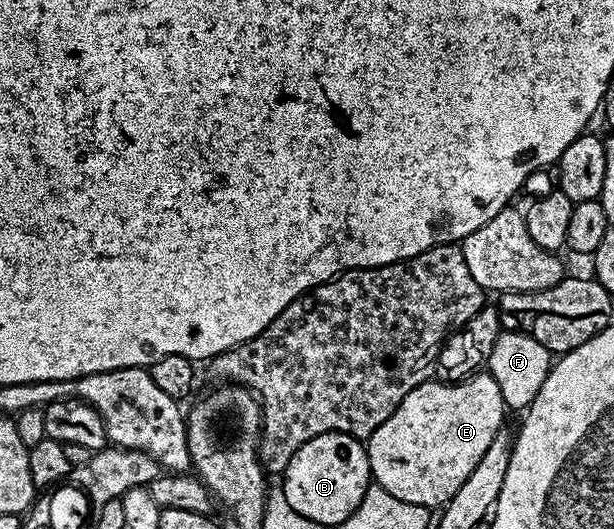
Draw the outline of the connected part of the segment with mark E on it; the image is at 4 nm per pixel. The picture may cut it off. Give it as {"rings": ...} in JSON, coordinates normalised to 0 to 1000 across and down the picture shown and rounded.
{"rings":[[[780,701],[757,720],[730,724],[713,716],[687,720],[596,828],[594,847],[609,915],[621,919],[634,936],[653,943],[660,951],[679,951],[697,958],[720,958],[738,936],[744,936],[744,921],[764,905],[770,883],[783,875],[783,860],[803,837],[813,811],[821,809],[819,777],[822,764],[809,724],[793,701]]]}

